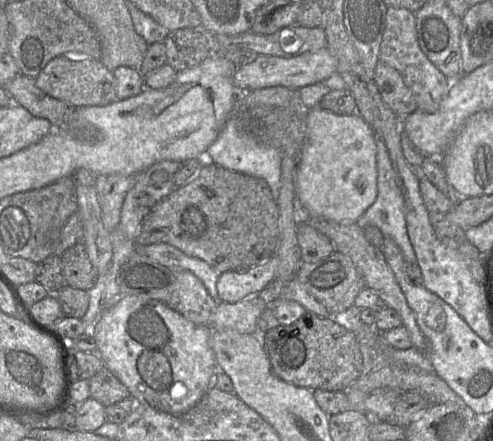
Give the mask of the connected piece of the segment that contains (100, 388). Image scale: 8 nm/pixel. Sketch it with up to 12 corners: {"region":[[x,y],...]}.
{"region":[[103,366],[89,380],[90,396],[104,407],[130,398]]}

